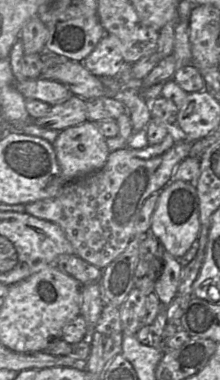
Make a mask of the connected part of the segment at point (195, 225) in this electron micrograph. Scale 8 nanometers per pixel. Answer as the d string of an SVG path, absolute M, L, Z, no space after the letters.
M169 182L159 193L157 206L151 217L151 231L165 251L175 258L186 254L198 239L200 231L199 200L196 187L191 182Z

